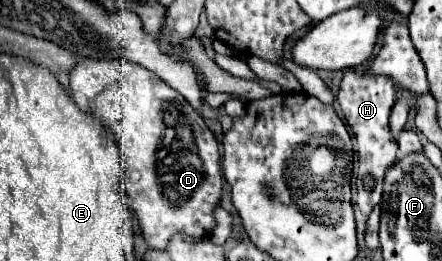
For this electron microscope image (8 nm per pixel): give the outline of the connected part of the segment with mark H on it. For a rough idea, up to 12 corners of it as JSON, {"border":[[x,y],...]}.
{"border":[[347,73],[337,101],[357,137],[357,209],[381,203],[397,161],[395,87]]}

